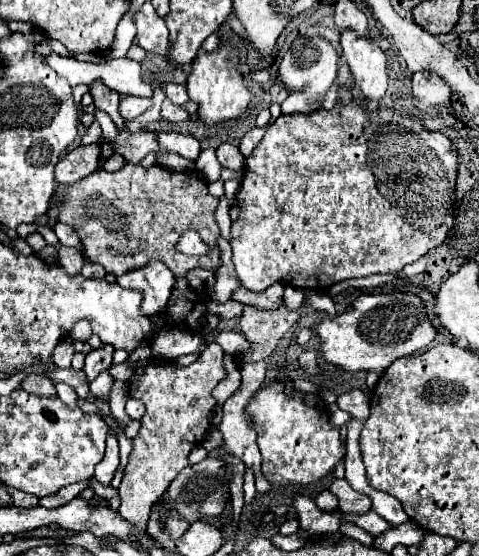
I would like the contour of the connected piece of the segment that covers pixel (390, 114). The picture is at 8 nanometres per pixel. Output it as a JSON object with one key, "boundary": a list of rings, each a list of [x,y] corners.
{"boundary":[[[346,87],[338,89],[338,105],[330,111],[318,109],[310,115],[306,113],[292,113],[280,115],[274,125],[270,125],[264,133],[264,139],[254,147],[252,157],[246,157],[246,165],[242,169],[242,183],[236,193],[236,199],[230,209],[232,217],[232,231],[230,231],[230,245],[232,245],[232,263],[236,267],[236,275],[240,283],[250,291],[264,291],[278,281],[286,281],[296,289],[328,289],[340,281],[352,277],[366,277],[372,273],[394,273],[400,271],[404,265],[414,263],[430,249],[438,247],[448,231],[454,225],[454,201],[456,201],[456,177],[458,177],[458,149],[444,133],[428,131],[420,117],[414,117],[406,111],[394,111],[388,107],[368,109],[354,99],[354,93]]]}

